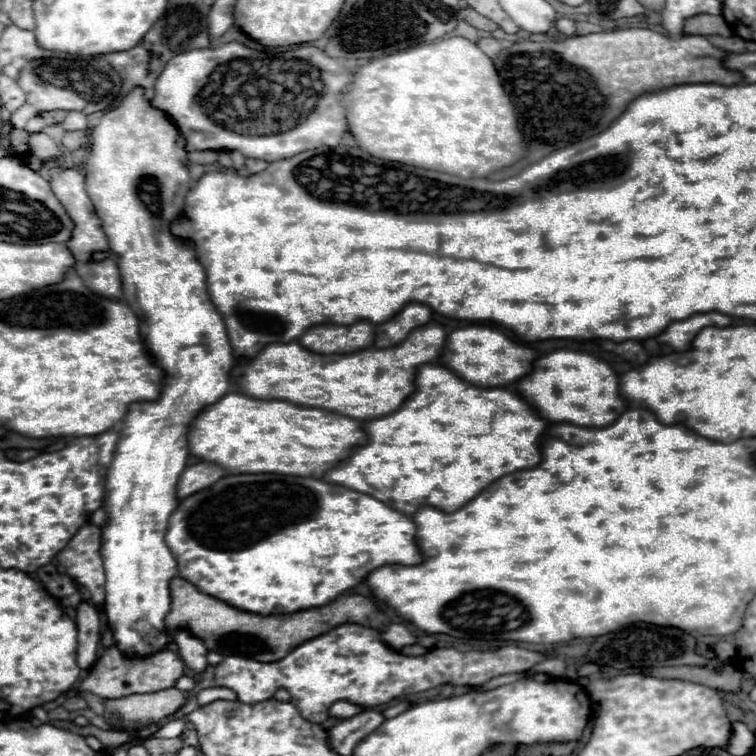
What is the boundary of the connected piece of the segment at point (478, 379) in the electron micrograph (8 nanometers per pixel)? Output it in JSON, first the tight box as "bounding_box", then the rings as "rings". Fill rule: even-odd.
{"bounding_box":[439,325,537,387],"rings":[[[467,325],[447,335],[439,363],[463,381],[477,387],[511,387],[513,383],[517,383],[517,379],[521,379],[521,375],[525,375],[525,371],[529,371],[529,363],[533,363],[535,357],[537,355],[533,349],[511,341],[495,327]]]}

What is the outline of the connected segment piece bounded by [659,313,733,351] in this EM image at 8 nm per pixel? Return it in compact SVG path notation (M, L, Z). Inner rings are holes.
M701 313L701 315L693 315L689 319L671 323L667 327L667 331L663 335L659 335L659 341L673 345L675 351L687 351L687 349L691 349L691 343L701 329L705 329L705 327L729 327L731 323L733 321L729 315Z

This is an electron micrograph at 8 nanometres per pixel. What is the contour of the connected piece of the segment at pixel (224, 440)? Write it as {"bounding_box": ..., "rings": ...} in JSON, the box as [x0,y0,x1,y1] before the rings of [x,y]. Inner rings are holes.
{"bounding_box":[187,391,361,477],"rings":[[[231,391],[223,395],[217,403],[207,405],[189,425],[187,441],[191,455],[217,463],[227,473],[275,473],[275,475],[301,475],[301,477],[321,477],[325,467],[333,467],[337,459],[345,459],[349,455],[349,447],[361,439],[357,435],[357,423],[351,417],[337,415],[333,411],[315,409],[315,407],[299,407],[289,401],[261,401],[247,397],[239,391]]]}

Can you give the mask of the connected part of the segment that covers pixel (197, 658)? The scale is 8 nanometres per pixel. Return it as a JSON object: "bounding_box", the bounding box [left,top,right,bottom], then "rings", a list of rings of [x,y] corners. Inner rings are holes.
{"bounding_box":[175,631,207,673],"rings":[[[177,631],[175,633],[175,643],[179,647],[179,655],[185,661],[185,665],[195,673],[203,673],[205,667],[207,667],[205,645],[197,637],[193,637],[189,631]]]}

